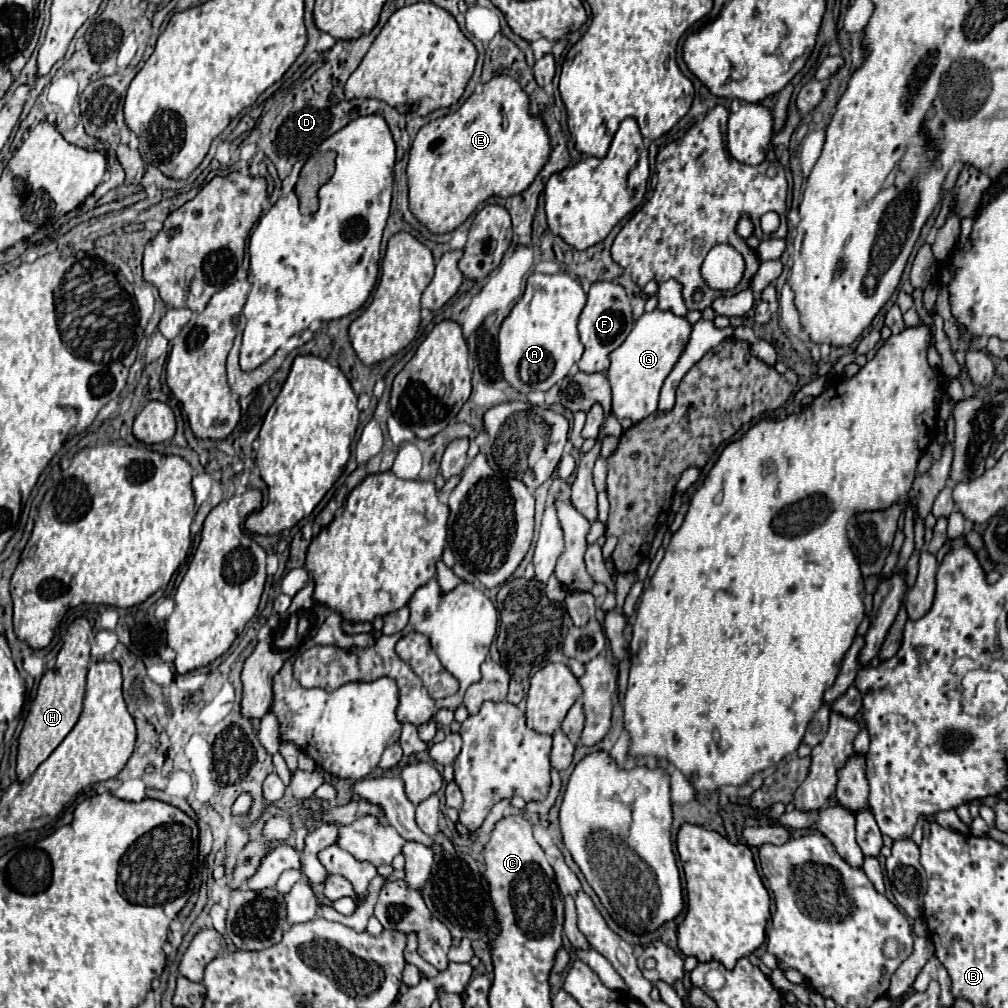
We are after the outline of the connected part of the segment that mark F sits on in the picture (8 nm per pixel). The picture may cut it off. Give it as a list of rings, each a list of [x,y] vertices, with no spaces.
[[[597,281],[591,285],[587,305],[579,317],[579,335],[581,343],[585,345],[585,353],[579,359],[577,367],[583,373],[605,373],[609,369],[609,353],[617,349],[631,331],[633,313],[627,299],[625,289],[613,281]]]

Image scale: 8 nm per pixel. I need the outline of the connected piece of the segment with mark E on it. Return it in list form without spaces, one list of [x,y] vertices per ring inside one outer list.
[[[497,75],[493,77],[489,83],[485,83],[483,91],[481,93],[473,93],[455,113],[451,115],[445,115],[445,117],[439,117],[439,119],[433,119],[429,121],[425,127],[419,129],[417,137],[413,139],[413,145],[411,145],[411,157],[409,157],[409,165],[407,165],[407,183],[409,183],[409,209],[411,213],[431,231],[431,233],[451,233],[453,229],[457,229],[483,201],[487,201],[489,197],[511,197],[511,195],[517,195],[521,191],[525,191],[533,179],[539,175],[539,171],[543,169],[545,161],[549,161],[549,153],[551,153],[551,141],[549,141],[549,133],[545,129],[545,123],[541,121],[541,117],[537,115],[531,115],[529,111],[529,97],[527,93],[521,89],[521,85],[509,77],[509,75]]]

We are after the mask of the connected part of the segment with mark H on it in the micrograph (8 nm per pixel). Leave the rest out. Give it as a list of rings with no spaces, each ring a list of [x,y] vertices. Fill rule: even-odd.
[[[85,617],[75,619],[67,633],[65,643],[57,655],[55,667],[47,669],[43,679],[39,681],[35,701],[31,703],[29,715],[25,719],[25,725],[19,733],[19,753],[17,753],[17,779],[23,783],[27,781],[35,769],[59,747],[59,743],[67,737],[67,733],[75,727],[85,694],[87,667],[90,662],[91,643],[90,637],[94,637],[92,626]]]

